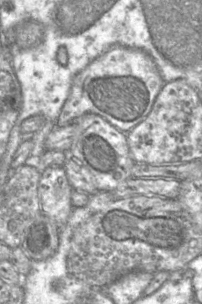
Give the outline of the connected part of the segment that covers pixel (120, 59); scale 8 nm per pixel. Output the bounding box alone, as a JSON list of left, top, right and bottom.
[55,46,164,134]

